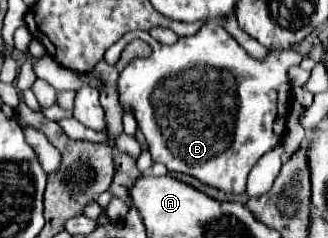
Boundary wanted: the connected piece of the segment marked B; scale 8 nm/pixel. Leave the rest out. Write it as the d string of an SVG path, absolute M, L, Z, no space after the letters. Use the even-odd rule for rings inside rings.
M206 22L194 36L180 38L172 46L156 42L142 30L128 32L106 50L104 60L108 64L116 64L124 46L132 42L132 38L148 42L152 46L152 54L148 58L134 58L126 64L118 78L118 92L122 108L130 106L136 112L136 122L146 136L152 160L162 162L168 172L190 174L202 184L214 186L226 194L242 194L246 190L246 178L252 166L282 142L292 98L288 70L298 66L304 56L298 50L288 48L270 50L264 58L254 58L244 52L244 48L240 48L218 22ZM280 90L288 90L288 96L282 98Z

